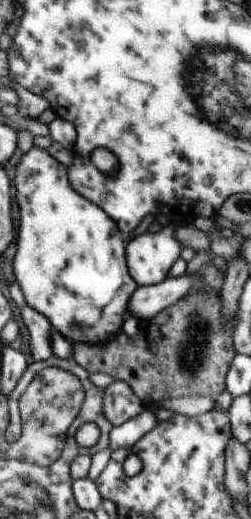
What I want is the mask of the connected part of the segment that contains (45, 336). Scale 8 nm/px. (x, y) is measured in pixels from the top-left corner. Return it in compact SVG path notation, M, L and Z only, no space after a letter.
M26 305L21 309L21 317L27 325L30 339L28 339L31 355L36 362L47 360L53 355L51 334L54 329L51 323L35 309Z

